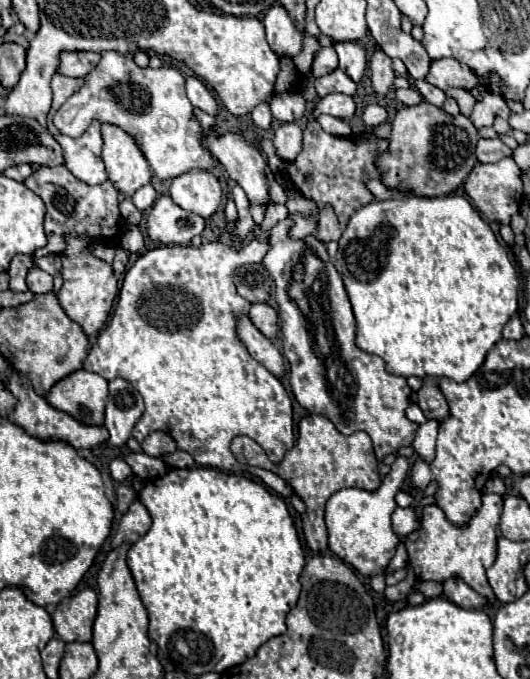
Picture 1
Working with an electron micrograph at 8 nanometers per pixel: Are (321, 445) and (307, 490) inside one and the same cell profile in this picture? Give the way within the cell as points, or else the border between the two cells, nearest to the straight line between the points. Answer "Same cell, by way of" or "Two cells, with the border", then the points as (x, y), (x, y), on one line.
Same cell, by way of (311, 467)

